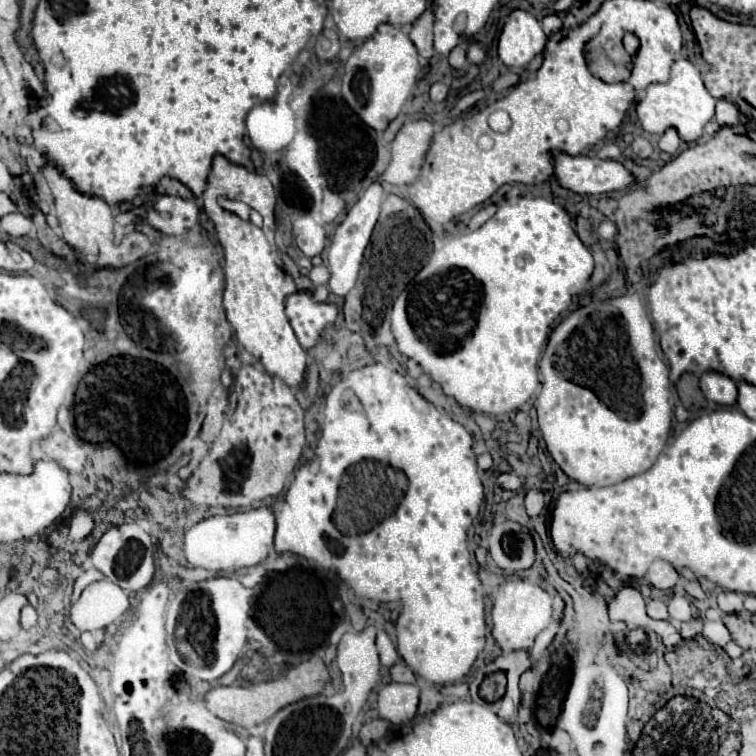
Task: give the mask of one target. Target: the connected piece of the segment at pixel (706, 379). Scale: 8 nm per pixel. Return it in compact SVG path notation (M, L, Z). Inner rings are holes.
M704 372L700 378L700 390L708 400L724 406L732 406L738 396L736 382L720 372Z

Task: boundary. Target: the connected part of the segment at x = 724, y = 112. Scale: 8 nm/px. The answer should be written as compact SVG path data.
M718 100L716 102L716 120L718 120L718 124L734 126L734 124L738 124L738 114L740 112L732 102L728 102L728 100Z

